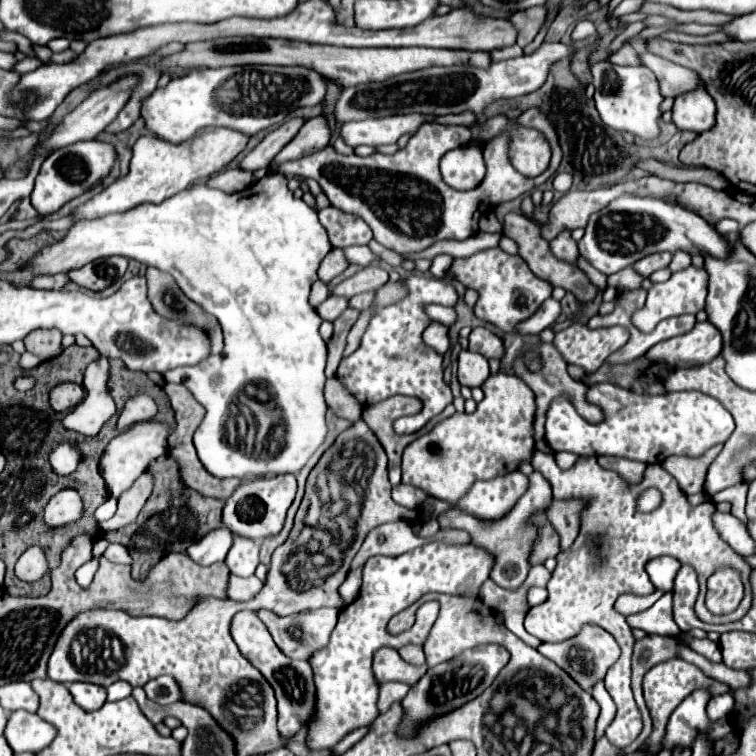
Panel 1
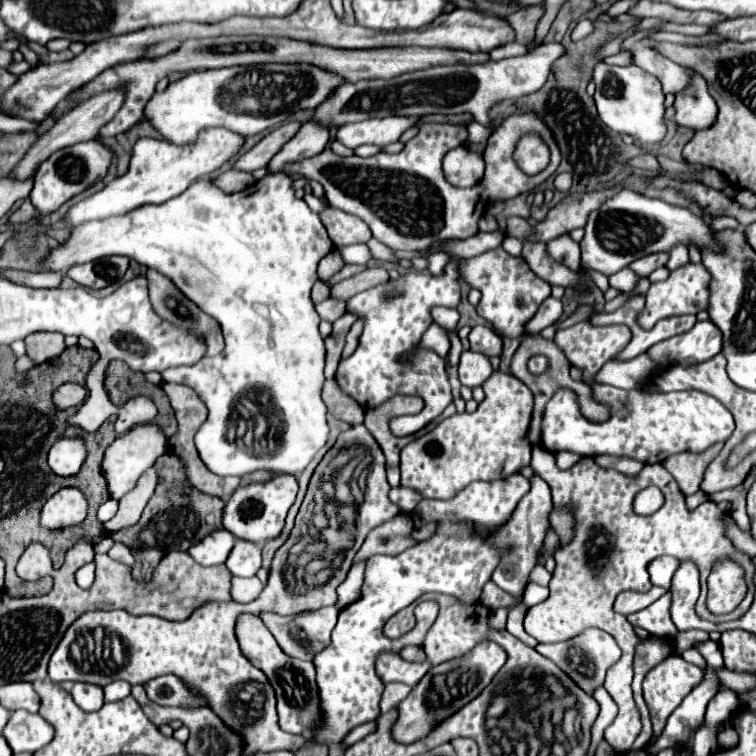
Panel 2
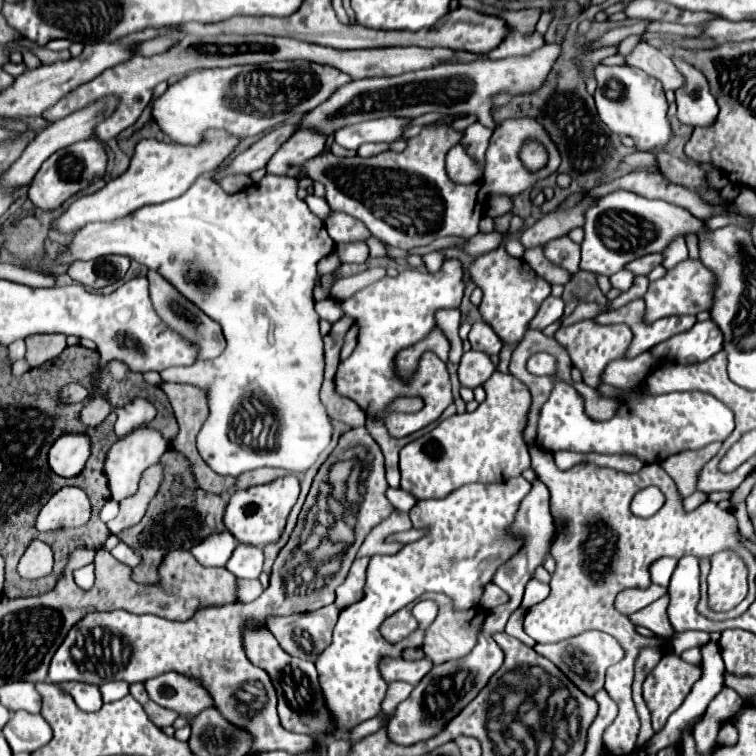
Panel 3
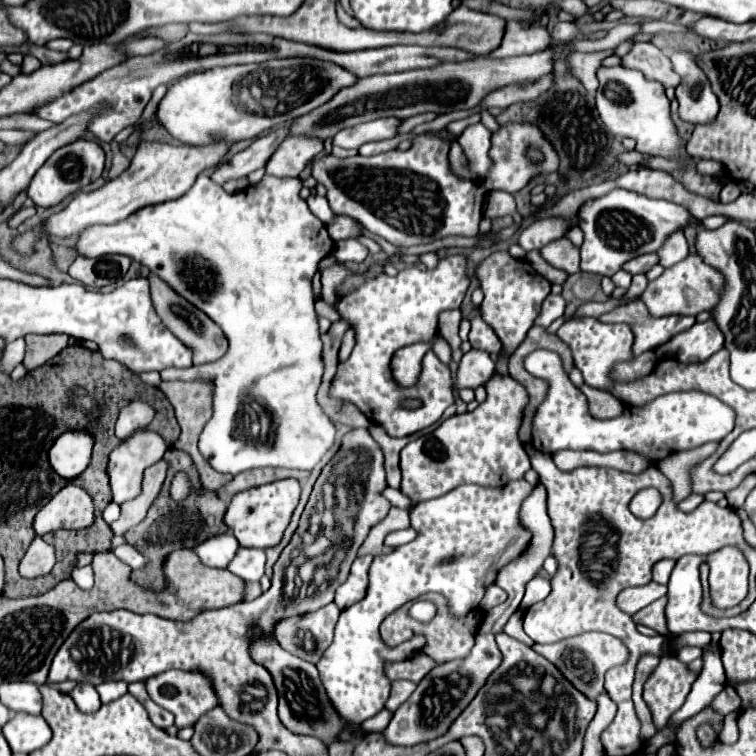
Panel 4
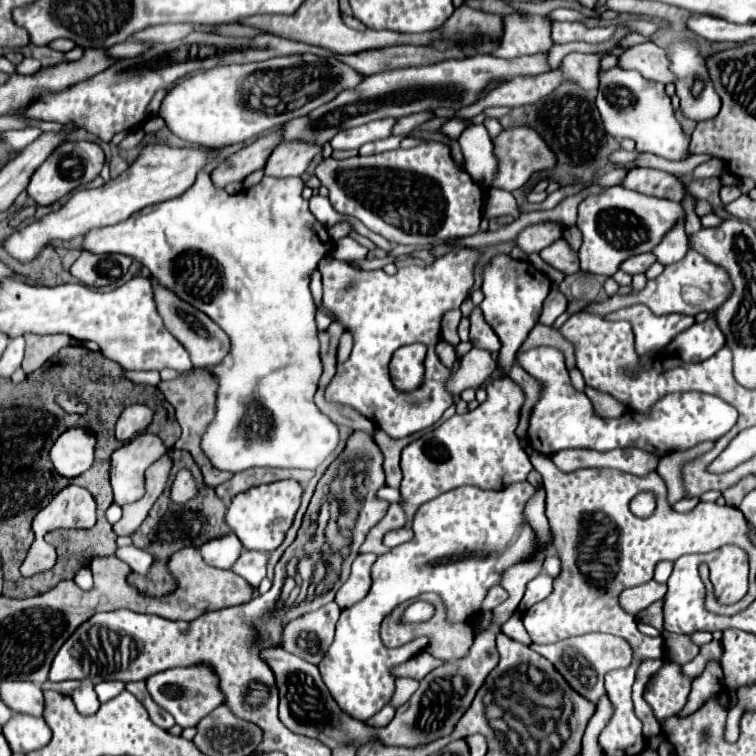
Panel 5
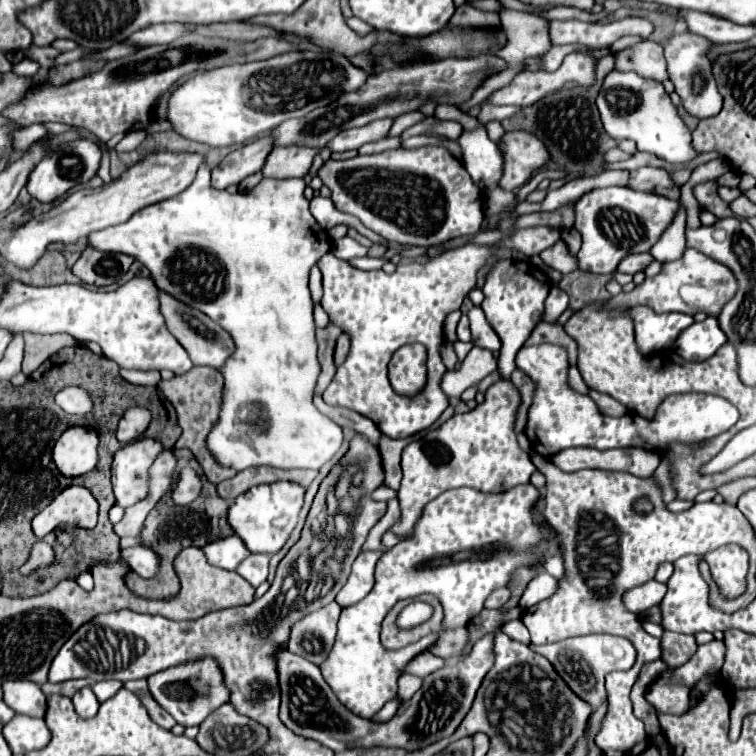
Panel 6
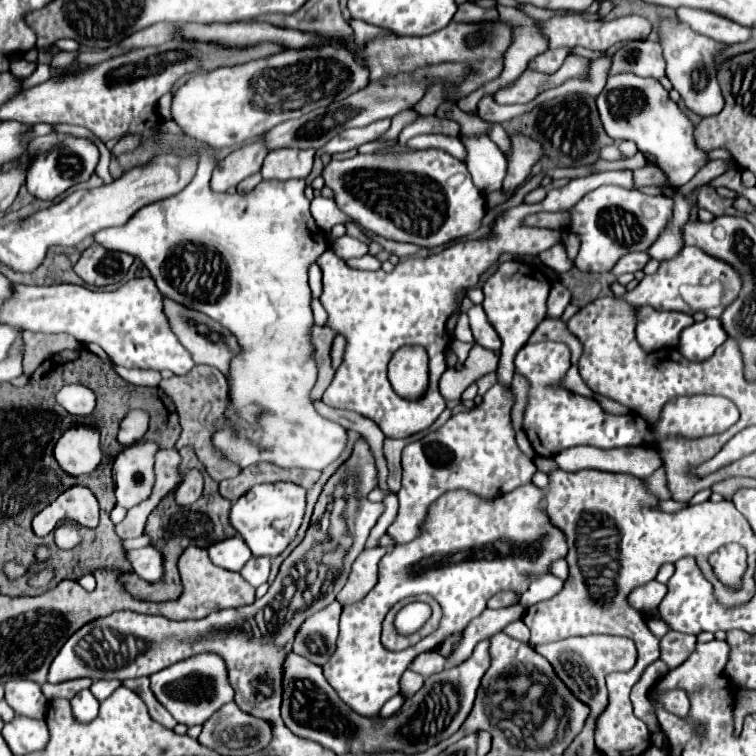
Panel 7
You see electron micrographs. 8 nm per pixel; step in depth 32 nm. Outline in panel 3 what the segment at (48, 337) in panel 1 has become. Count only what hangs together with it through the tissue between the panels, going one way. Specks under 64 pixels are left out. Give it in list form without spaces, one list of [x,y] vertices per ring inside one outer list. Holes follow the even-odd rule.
[[[32,334],[26,338],[26,362],[30,368],[42,366],[66,348],[64,334]]]

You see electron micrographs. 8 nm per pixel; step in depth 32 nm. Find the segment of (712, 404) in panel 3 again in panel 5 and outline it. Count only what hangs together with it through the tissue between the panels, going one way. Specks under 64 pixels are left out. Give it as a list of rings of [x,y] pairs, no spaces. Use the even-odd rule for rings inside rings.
[[[552,346],[530,348],[518,356],[518,364],[542,384],[540,398],[530,414],[528,440],[536,452],[552,456],[566,448],[594,448],[594,450],[614,450],[614,448],[640,448],[656,456],[666,456],[676,448],[692,448],[706,440],[718,440],[726,434],[738,420],[736,408],[702,392],[668,394],[658,400],[650,414],[626,412],[620,418],[602,418],[596,414],[592,402],[586,394],[580,394],[568,382],[568,370],[564,354]]]

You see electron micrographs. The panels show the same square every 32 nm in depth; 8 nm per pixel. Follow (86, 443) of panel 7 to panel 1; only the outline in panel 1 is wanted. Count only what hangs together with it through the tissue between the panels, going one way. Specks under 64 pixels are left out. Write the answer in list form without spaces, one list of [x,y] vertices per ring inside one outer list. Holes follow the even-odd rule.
[[[60,442],[50,452],[52,470],[60,476],[72,474],[76,470],[76,466],[80,464],[80,460],[82,460],[82,452],[76,442]]]

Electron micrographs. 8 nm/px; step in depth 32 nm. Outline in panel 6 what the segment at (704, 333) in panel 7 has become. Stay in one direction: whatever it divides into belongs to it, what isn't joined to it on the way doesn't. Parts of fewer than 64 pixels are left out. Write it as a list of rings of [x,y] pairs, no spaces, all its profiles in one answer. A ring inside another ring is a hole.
[[[708,316],[704,322],[694,322],[690,328],[686,328],[678,336],[674,350],[684,360],[702,362],[702,360],[710,358],[724,342],[726,342],[726,336],[724,336],[718,320]]]

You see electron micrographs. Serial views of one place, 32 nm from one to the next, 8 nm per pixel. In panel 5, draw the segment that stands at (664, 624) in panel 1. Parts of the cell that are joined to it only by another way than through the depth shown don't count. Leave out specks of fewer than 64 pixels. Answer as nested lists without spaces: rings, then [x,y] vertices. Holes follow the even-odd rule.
[[[662,600],[656,602],[656,604],[652,604],[652,606],[648,606],[646,610],[642,610],[642,612],[638,614],[638,618],[640,618],[642,622],[648,622],[648,624],[656,626],[658,630],[662,630]]]

